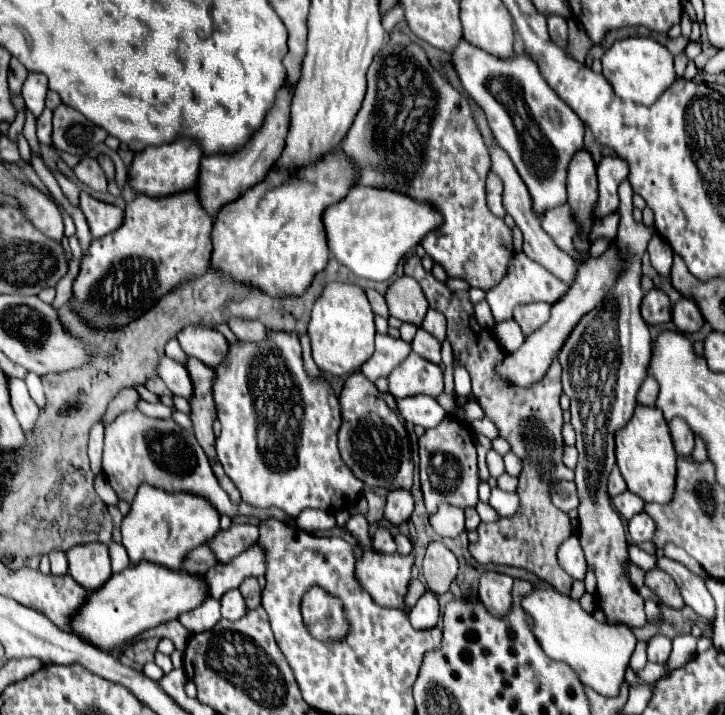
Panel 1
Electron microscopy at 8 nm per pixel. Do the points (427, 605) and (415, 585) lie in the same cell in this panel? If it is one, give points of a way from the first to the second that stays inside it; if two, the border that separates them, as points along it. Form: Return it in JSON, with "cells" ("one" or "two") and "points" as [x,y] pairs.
{"cells":"two","points":[[409,609],[413,608],[416,605],[416,602],[420,600],[420,596],[422,596],[422,594],[424,594],[424,592],[427,589]]}

